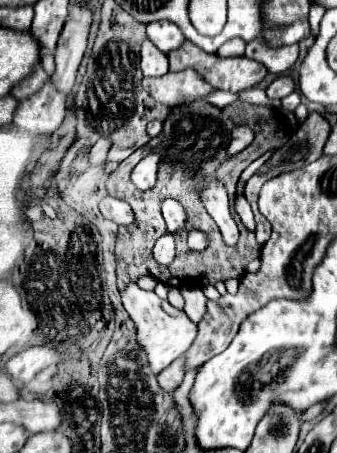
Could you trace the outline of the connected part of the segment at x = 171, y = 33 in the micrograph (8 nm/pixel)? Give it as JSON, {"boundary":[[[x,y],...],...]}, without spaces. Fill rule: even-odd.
{"boundary":[[[153,21],[153,23],[149,23],[147,25],[147,37],[163,53],[169,53],[169,51],[181,47],[183,41],[185,41],[181,29],[175,23],[169,23],[169,21]]]}

